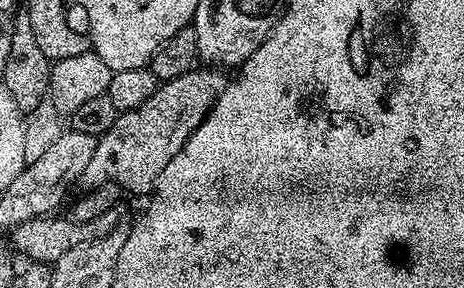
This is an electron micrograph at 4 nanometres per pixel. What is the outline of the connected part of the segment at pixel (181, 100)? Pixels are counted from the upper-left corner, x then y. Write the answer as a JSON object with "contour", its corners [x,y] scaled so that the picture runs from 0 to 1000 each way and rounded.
{"contour":[[[435,226],[377,274],[343,285],[341,306],[306,365],[265,385],[231,458],[211,472],[207,531],[190,559],[172,625],[179,653],[246,635],[265,667],[321,681],[362,559],[397,517],[405,476],[444,417],[483,299],[481,250]]]}

